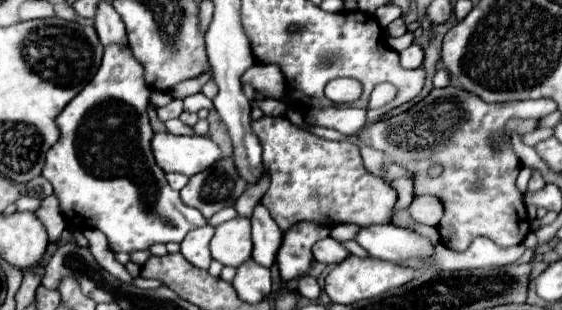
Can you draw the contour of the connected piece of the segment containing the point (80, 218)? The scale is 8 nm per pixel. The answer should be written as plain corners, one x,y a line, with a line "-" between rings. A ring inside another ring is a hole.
118,44
106,46
102,66
96,72
96,76
56,118
62,136
46,154
46,164
42,170
42,176
54,186
54,196
60,200
60,208
68,224
102,230
114,252
130,254
136,250
146,250
158,242
180,244
190,230
208,224
198,210
186,206
180,200
180,194
170,188
162,168
154,160
150,148
154,132
150,128
146,114
150,92
152,90
144,80
144,68
130,52
130,46
128,44
126,48
118,48

